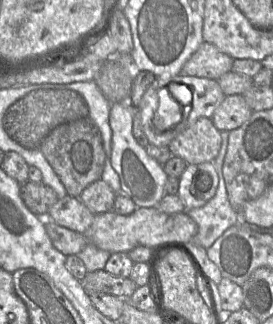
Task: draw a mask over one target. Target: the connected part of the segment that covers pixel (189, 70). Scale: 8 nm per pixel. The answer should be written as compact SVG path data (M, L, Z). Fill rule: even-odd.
M204 41L184 64L179 75L217 80L232 70L233 61L232 57Z

